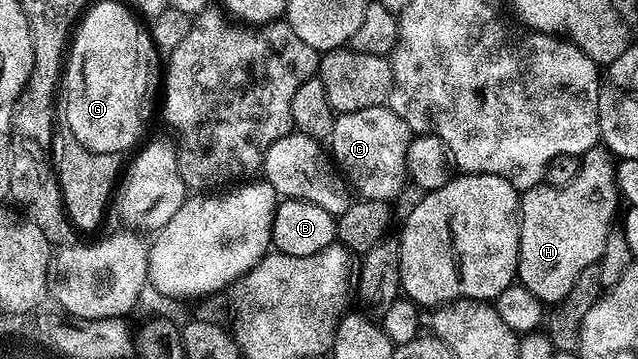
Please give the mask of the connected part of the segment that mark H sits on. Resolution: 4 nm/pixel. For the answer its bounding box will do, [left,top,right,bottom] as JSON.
[517,145,621,305]

